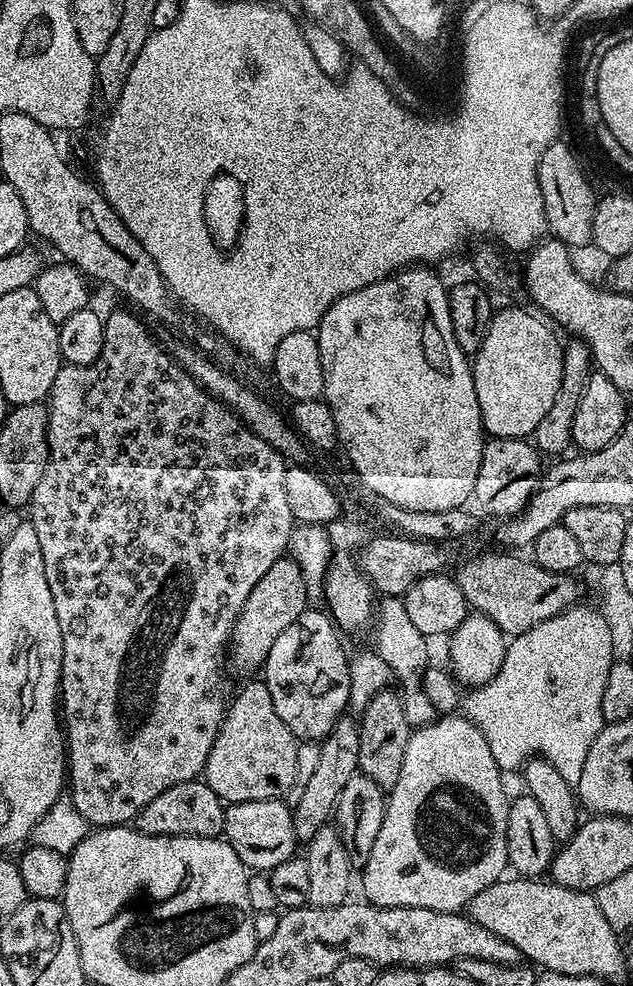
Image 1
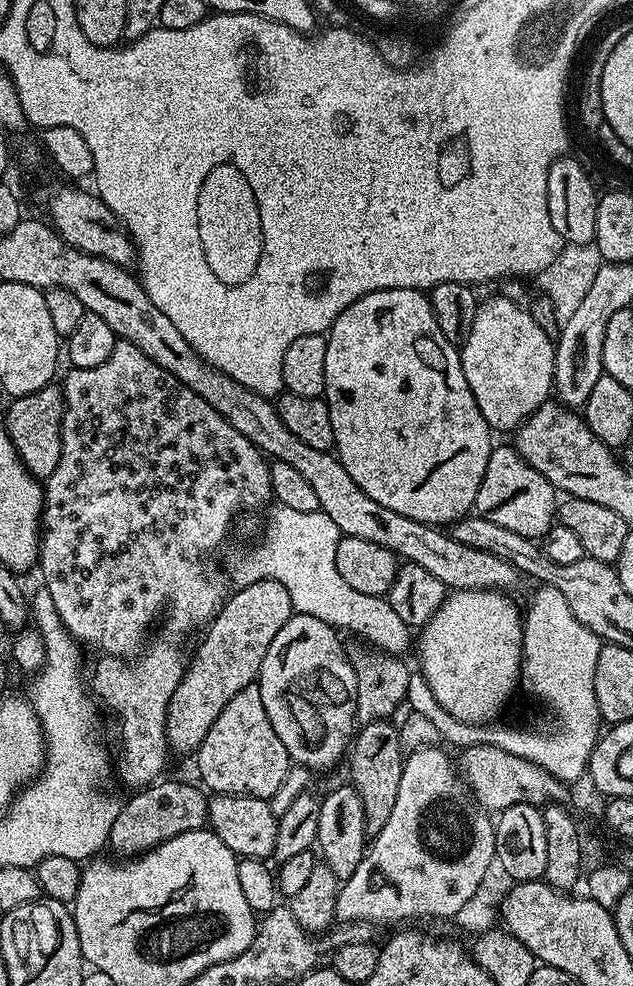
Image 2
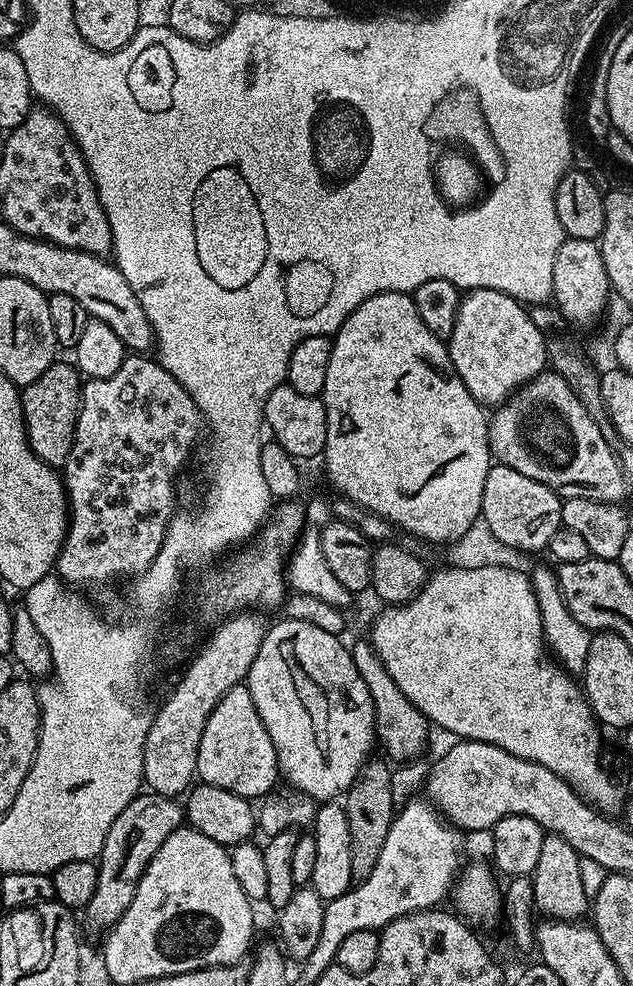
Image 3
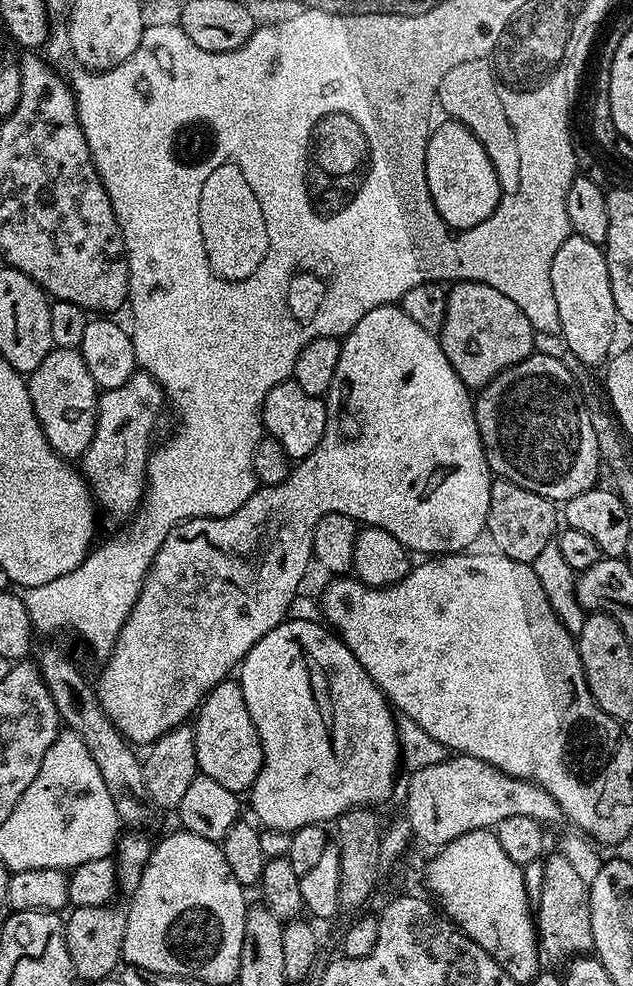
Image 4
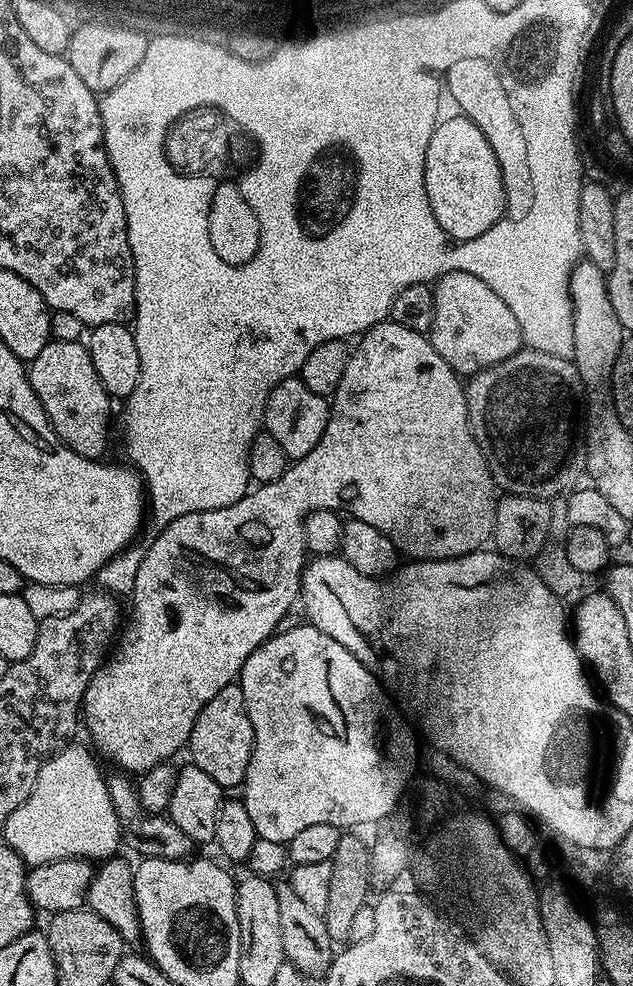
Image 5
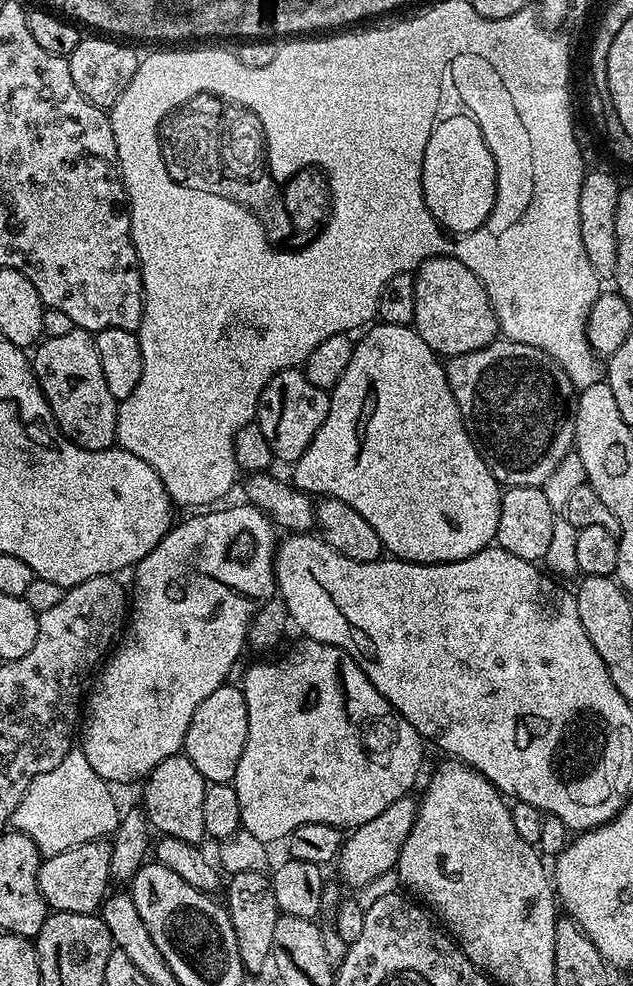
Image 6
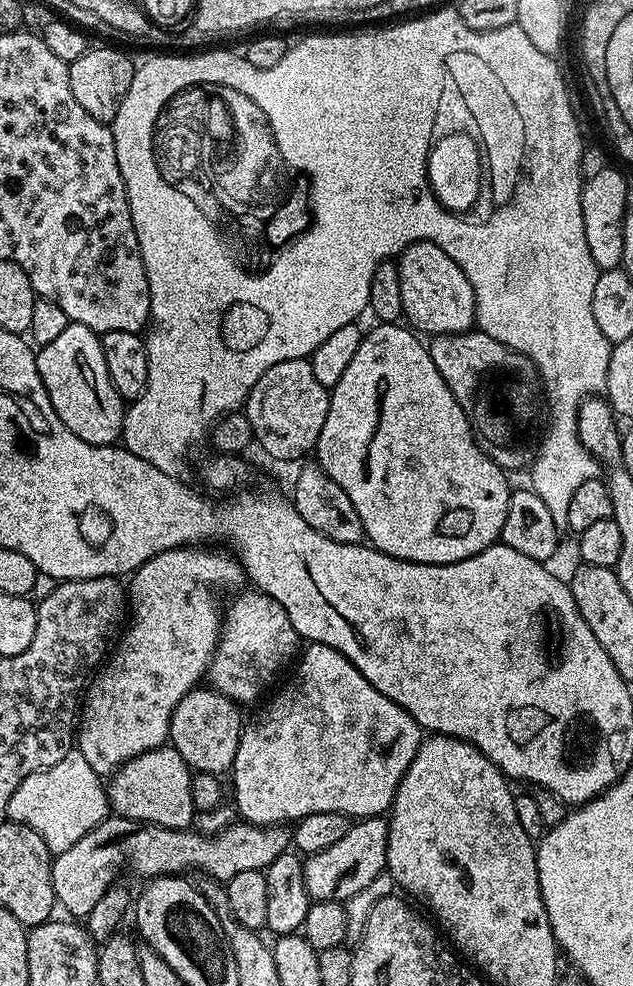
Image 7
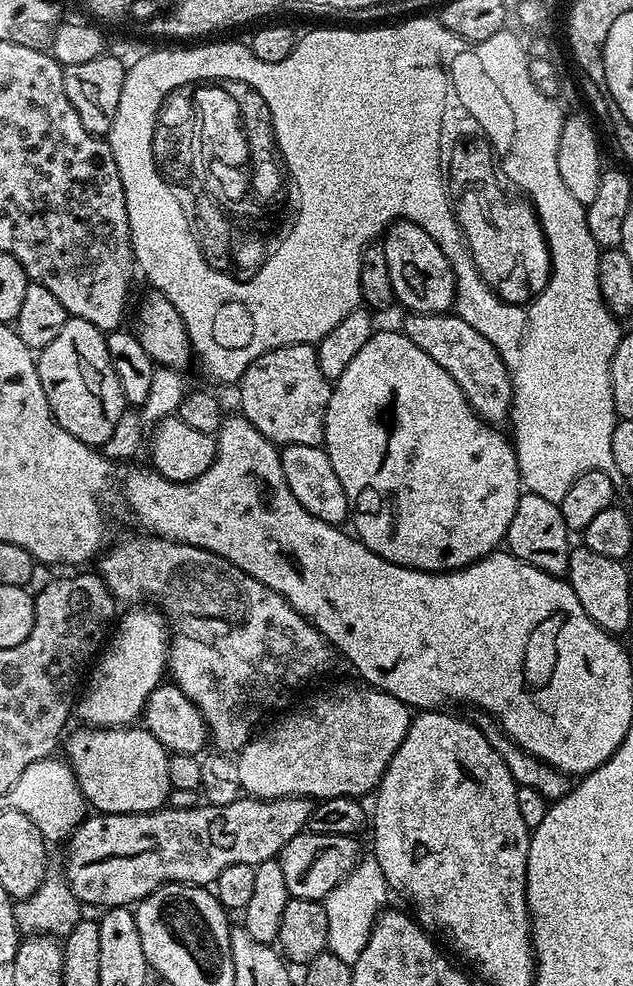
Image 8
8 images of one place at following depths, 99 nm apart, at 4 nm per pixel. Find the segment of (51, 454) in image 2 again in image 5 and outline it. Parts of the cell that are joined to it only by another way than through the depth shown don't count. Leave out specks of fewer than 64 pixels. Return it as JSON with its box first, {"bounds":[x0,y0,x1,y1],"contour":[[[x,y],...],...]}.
{"bounds":[27,339,114,460],"contour":[[[49,339],[27,369],[30,386],[38,394],[38,402],[42,402],[42,410],[46,410],[48,421],[61,442],[87,460],[101,459],[108,448],[108,423],[112,420],[114,400],[98,379],[87,343]]]}

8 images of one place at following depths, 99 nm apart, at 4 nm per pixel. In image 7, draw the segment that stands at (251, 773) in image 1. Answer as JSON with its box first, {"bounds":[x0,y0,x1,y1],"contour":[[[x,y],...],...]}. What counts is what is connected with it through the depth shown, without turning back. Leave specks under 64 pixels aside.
{"bounds":[168,686,242,773],"contour":[[[211,686],[191,688],[172,711],[168,731],[170,746],[182,754],[193,772],[227,773],[234,762],[234,754],[238,754],[242,731],[239,711],[235,700],[226,698]]]}

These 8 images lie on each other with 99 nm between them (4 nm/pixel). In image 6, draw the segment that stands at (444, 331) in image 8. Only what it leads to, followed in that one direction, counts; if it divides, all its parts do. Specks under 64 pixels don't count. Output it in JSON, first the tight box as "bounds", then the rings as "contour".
{"bounds":[446,338,578,488],"contour":[[[497,338],[491,344],[470,354],[458,354],[447,361],[446,371],[454,402],[462,414],[464,424],[476,443],[476,450],[484,457],[486,466],[502,486],[538,488],[554,474],[554,470],[573,451],[574,422],[578,389],[554,358],[545,356],[542,350],[526,346],[522,342]]]}

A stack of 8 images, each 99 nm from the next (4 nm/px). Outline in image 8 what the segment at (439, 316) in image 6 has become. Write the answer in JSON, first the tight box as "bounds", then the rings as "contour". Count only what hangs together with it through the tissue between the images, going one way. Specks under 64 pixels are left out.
{"bounds":[382,220,456,313],"contour":[[[400,220],[390,224],[382,236],[382,247],[386,254],[386,267],[390,269],[390,286],[394,286],[395,303],[408,308],[409,313],[414,312],[446,312],[456,302],[456,275],[442,250],[438,250],[438,242],[409,220]]]}

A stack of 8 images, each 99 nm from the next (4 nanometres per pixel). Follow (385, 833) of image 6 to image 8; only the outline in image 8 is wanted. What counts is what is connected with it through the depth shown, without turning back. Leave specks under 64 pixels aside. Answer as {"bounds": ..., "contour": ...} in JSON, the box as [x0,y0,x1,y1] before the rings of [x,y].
{"bounds":[278,830,360,902],"contour":[[[311,830],[299,832],[294,838],[290,838],[278,857],[282,874],[286,877],[289,897],[323,902],[330,890],[334,890],[360,863],[360,842],[355,836],[339,836]]]}

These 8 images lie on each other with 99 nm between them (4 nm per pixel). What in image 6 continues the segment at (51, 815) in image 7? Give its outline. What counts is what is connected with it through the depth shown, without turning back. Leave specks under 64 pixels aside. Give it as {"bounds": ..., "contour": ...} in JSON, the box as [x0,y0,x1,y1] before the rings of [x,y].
{"bounds":[10,750,121,858],"contour":[[[73,750],[54,766],[54,770],[46,770],[38,774],[30,782],[26,794],[22,794],[22,802],[14,810],[10,824],[15,831],[26,834],[35,842],[41,857],[47,858],[54,854],[62,854],[62,850],[70,850],[74,846],[82,846],[91,840],[103,840],[111,837],[120,824],[121,809],[116,809],[116,800],[112,797],[113,789],[108,781],[94,774],[94,766],[86,762],[86,754],[82,750]]]}

